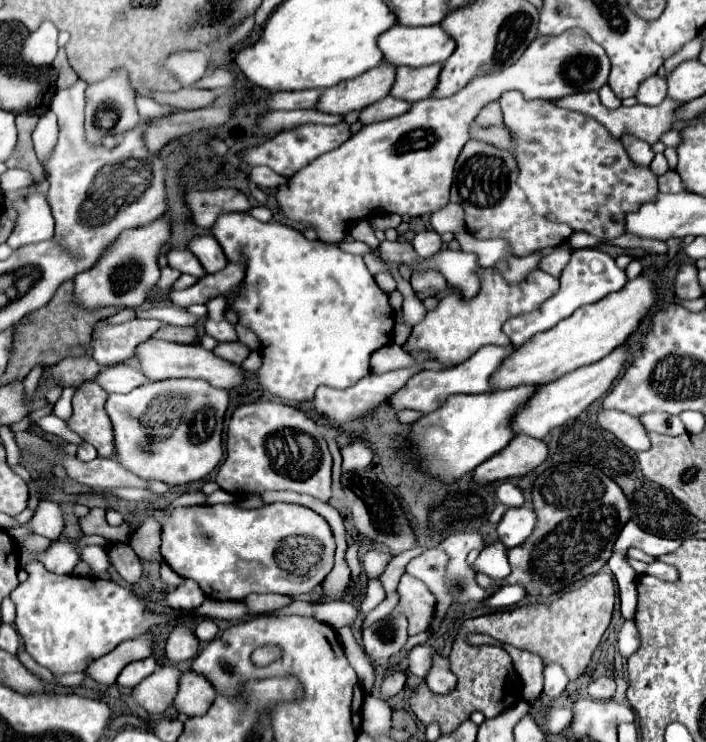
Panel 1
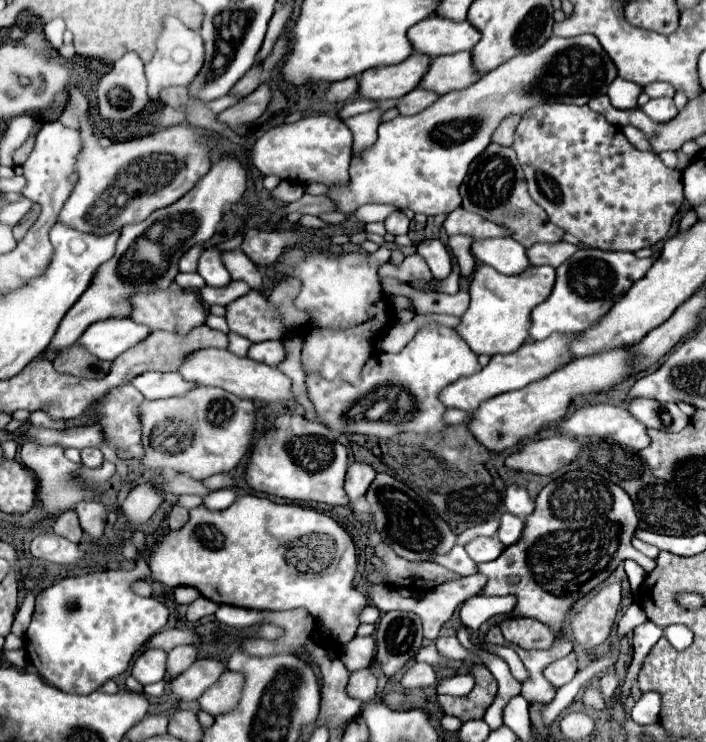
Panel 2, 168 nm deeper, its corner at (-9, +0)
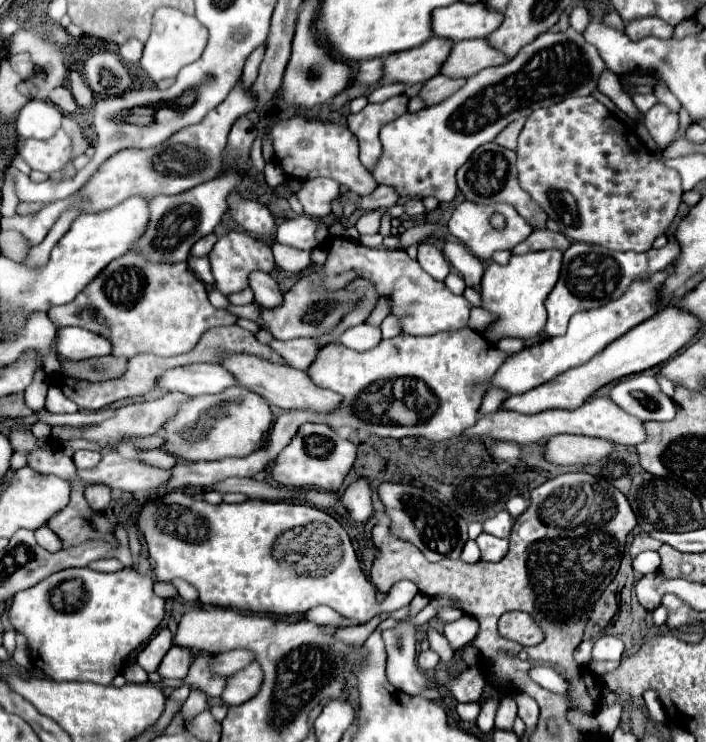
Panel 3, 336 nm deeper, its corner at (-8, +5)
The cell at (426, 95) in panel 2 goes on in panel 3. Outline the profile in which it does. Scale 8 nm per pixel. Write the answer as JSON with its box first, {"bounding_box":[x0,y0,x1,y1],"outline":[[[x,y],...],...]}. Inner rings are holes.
{"bounding_box":[419,75,465,105],"outline":[[[435,75],[423,85],[419,97],[425,101],[425,105],[437,105],[439,101],[453,95],[463,83],[465,79],[449,79],[445,75]]]}

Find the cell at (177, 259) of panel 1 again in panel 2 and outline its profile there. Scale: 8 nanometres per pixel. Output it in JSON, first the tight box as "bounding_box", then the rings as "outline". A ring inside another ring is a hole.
{"bounding_box":[198,246,232,288],"outline":[[[210,246],[210,248],[204,250],[204,256],[200,256],[198,272],[206,280],[206,284],[212,286],[212,288],[224,288],[232,282],[228,270],[224,268],[222,252],[224,250],[218,248],[218,246]]]}

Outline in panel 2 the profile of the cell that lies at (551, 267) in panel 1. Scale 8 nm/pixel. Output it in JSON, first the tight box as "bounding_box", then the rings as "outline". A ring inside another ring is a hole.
{"bounding_box":[526,242,578,268],"outline":[[[538,242],[534,244],[532,248],[526,250],[528,254],[528,260],[530,264],[534,266],[542,266],[542,264],[550,264],[554,268],[558,268],[564,260],[568,260],[578,248],[574,244],[568,244],[568,242],[554,242],[554,244],[548,244],[548,242]]]}

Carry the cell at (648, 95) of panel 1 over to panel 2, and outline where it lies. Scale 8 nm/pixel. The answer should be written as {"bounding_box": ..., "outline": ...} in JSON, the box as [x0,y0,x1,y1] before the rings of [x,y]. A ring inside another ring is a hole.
{"bounding_box":[642,98,678,124],"outline":[[[656,98],[656,100],[650,100],[646,106],[642,106],[642,110],[644,110],[644,114],[650,120],[654,120],[658,124],[666,124],[672,118],[676,118],[676,114],[678,114],[672,98]]]}

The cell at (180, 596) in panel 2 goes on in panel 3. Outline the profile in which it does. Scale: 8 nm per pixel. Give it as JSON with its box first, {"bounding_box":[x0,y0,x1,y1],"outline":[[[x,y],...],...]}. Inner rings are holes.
{"bounding_box":[153,583,177,599],"outline":[[[155,583],[155,585],[153,585],[153,591],[155,591],[155,595],[159,595],[159,597],[163,597],[163,599],[177,597],[177,589],[175,589],[171,583]]]}

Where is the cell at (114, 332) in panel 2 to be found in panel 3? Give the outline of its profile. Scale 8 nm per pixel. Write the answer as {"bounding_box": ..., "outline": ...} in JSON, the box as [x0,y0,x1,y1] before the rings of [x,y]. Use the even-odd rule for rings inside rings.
{"bounding_box":[57,327,111,359],"outline":[[[61,327],[57,333],[57,353],[67,359],[91,359],[101,355],[111,355],[111,341],[93,331],[83,331],[83,327]]]}

